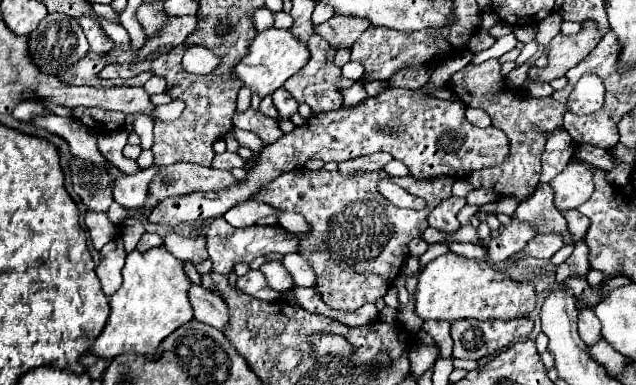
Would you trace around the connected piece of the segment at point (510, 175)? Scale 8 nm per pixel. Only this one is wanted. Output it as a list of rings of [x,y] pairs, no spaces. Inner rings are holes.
[[[486,60],[482,64],[468,64],[460,72],[452,74],[452,78],[446,82],[446,88],[450,88],[460,100],[470,108],[482,108],[490,114],[492,124],[510,140],[510,154],[500,166],[492,166],[474,171],[468,176],[468,180],[474,184],[474,188],[490,188],[496,194],[514,196],[520,202],[530,198],[538,186],[540,178],[540,156],[544,152],[546,136],[538,130],[532,130],[532,124],[536,128],[542,128],[544,132],[562,128],[562,116],[566,112],[566,106],[556,102],[554,98],[532,98],[524,90],[514,90],[508,86],[506,78],[500,74],[500,62],[498,60]]]

